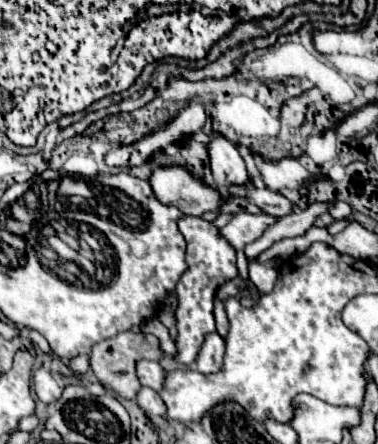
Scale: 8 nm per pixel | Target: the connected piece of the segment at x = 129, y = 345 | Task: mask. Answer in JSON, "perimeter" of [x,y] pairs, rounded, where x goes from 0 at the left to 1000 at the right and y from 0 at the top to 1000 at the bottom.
{"perimeter":[[[333,743],[333,748],[317,748],[296,761],[280,761],[270,770],[259,770],[249,784],[243,784],[243,797],[238,797],[238,829],[249,833],[254,851],[296,874],[307,887],[317,887],[323,896],[339,896],[339,901],[354,901],[360,896],[360,883],[370,874],[370,860],[365,860],[365,847],[360,847],[360,833],[354,833],[354,820],[360,811],[376,811],[376,806],[392,806],[392,811],[418,811],[429,802],[429,788],[418,784],[418,766],[402,757],[402,752],[376,752],[376,748],[349,748],[349,743]]]}

